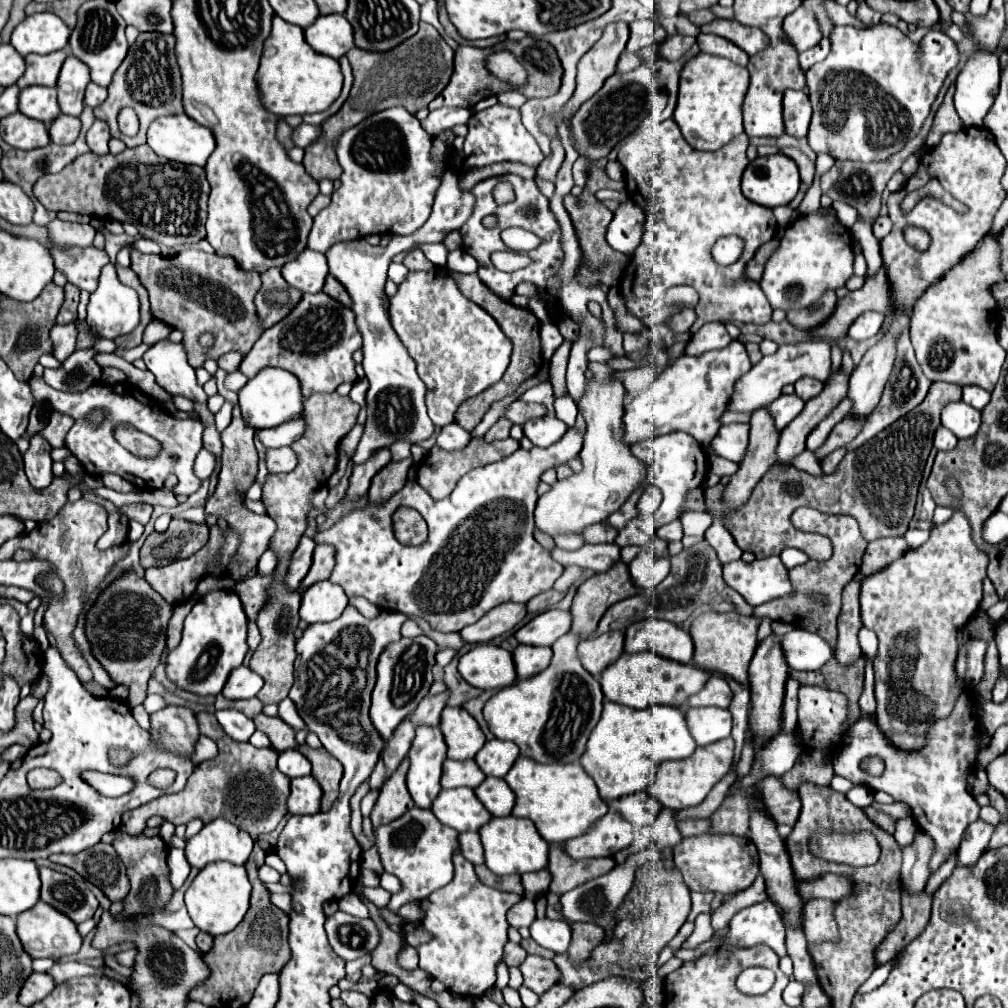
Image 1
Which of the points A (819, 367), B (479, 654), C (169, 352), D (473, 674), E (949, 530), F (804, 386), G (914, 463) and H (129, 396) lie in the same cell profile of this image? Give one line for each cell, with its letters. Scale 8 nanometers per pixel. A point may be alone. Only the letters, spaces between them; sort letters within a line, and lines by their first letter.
A
B D
C
E
F
G
H

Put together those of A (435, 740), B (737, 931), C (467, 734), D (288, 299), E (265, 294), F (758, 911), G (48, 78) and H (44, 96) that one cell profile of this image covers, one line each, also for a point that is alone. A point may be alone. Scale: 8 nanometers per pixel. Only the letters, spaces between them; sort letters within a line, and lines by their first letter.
A
B F
C
D E
G
H

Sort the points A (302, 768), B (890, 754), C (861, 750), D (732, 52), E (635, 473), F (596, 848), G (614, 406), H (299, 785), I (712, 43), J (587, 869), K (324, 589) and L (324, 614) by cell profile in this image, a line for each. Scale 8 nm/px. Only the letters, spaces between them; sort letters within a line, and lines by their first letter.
A
B C
D I
E G
F
H
J
K L

